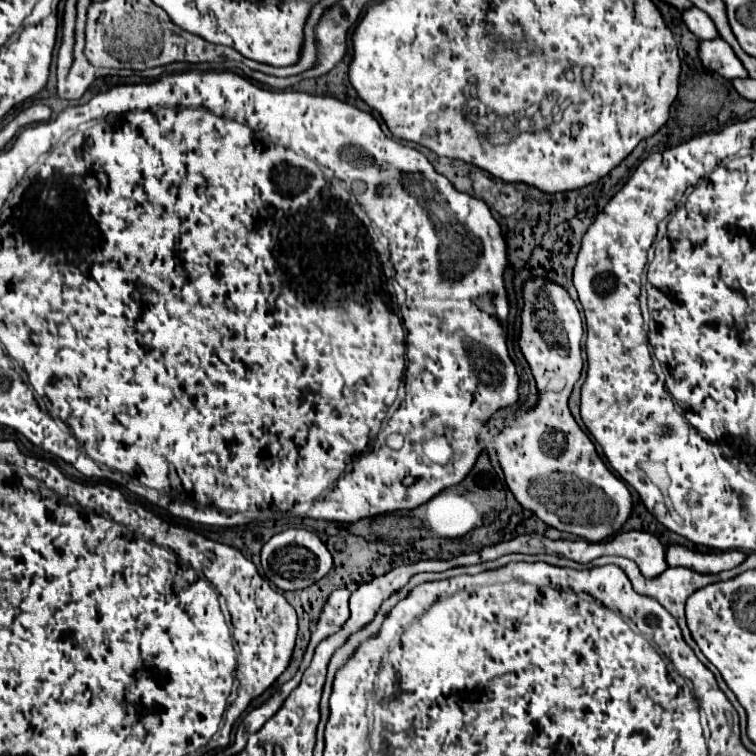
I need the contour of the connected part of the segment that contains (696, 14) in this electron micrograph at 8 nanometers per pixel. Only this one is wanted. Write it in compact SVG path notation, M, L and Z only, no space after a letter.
M696 7L682 11L682 21L688 27L690 33L694 33L698 39L714 39L718 37L718 31L714 31L714 23L710 23L710 17Z

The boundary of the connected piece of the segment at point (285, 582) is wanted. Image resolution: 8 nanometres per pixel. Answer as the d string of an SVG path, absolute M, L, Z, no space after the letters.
M286 529L274 535L268 543L264 543L260 555L262 555L264 577L282 591L310 587L332 569L330 551L320 541L320 537L308 529Z

